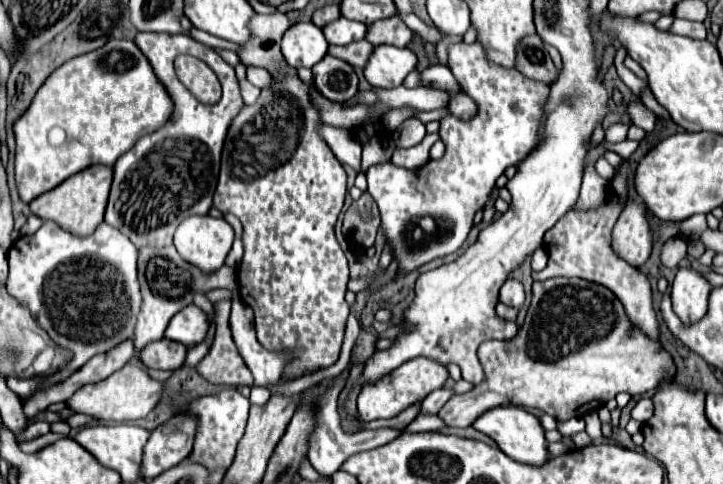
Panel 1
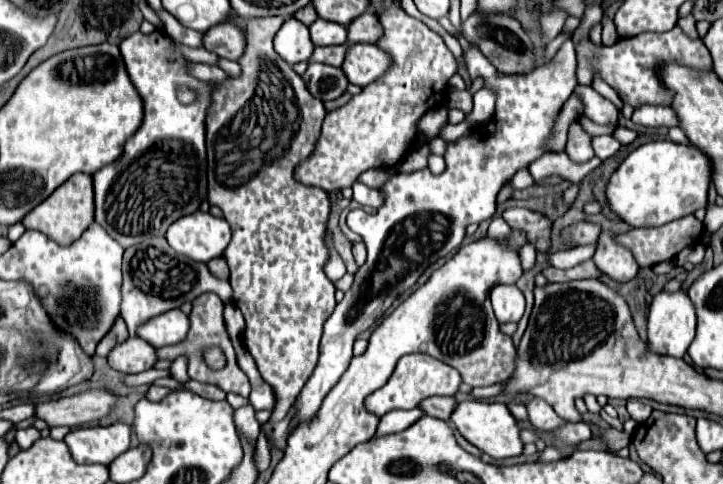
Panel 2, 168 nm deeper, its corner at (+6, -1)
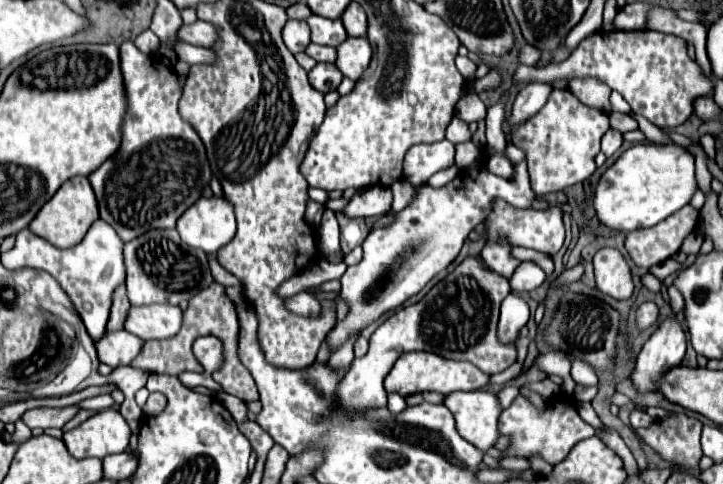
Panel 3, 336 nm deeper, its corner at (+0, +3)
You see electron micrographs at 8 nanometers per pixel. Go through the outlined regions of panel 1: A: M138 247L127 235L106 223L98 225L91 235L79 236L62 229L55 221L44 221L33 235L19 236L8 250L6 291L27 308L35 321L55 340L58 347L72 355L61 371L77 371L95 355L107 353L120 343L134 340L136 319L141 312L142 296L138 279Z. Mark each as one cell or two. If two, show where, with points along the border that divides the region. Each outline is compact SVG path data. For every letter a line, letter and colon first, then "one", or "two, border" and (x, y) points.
A: one

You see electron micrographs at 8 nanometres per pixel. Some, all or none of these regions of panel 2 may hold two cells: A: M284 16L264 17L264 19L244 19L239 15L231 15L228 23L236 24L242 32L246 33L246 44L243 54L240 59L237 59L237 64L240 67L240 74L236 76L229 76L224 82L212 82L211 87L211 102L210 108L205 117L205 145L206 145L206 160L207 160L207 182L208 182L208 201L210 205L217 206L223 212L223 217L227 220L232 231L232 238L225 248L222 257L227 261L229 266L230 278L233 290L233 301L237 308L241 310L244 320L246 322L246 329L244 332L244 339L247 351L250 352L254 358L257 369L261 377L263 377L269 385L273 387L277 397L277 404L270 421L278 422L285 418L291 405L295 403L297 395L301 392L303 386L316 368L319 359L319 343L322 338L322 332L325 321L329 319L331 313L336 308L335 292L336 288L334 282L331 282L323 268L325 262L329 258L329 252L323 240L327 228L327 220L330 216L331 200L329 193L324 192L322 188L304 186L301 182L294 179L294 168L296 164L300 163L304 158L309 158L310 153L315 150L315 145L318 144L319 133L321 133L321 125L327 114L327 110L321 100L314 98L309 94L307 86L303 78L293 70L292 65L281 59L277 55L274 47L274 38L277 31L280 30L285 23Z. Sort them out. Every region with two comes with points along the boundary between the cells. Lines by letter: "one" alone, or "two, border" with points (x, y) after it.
A: one

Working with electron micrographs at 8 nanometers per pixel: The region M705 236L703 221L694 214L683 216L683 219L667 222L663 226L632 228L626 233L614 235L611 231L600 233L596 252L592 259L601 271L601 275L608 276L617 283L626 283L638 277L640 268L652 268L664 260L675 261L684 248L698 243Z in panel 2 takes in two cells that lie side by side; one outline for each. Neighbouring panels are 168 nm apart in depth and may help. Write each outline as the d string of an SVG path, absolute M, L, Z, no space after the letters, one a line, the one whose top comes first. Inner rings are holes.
M694 214L683 216L683 219L667 222L663 226L632 228L626 233L614 235L617 244L630 250L637 262L639 269L652 268L664 260L675 261L684 248L698 243L705 236L703 221L698 220Z
M611 231L600 233L592 259L601 271L617 283L626 283L638 277L639 266L630 250L617 244Z

